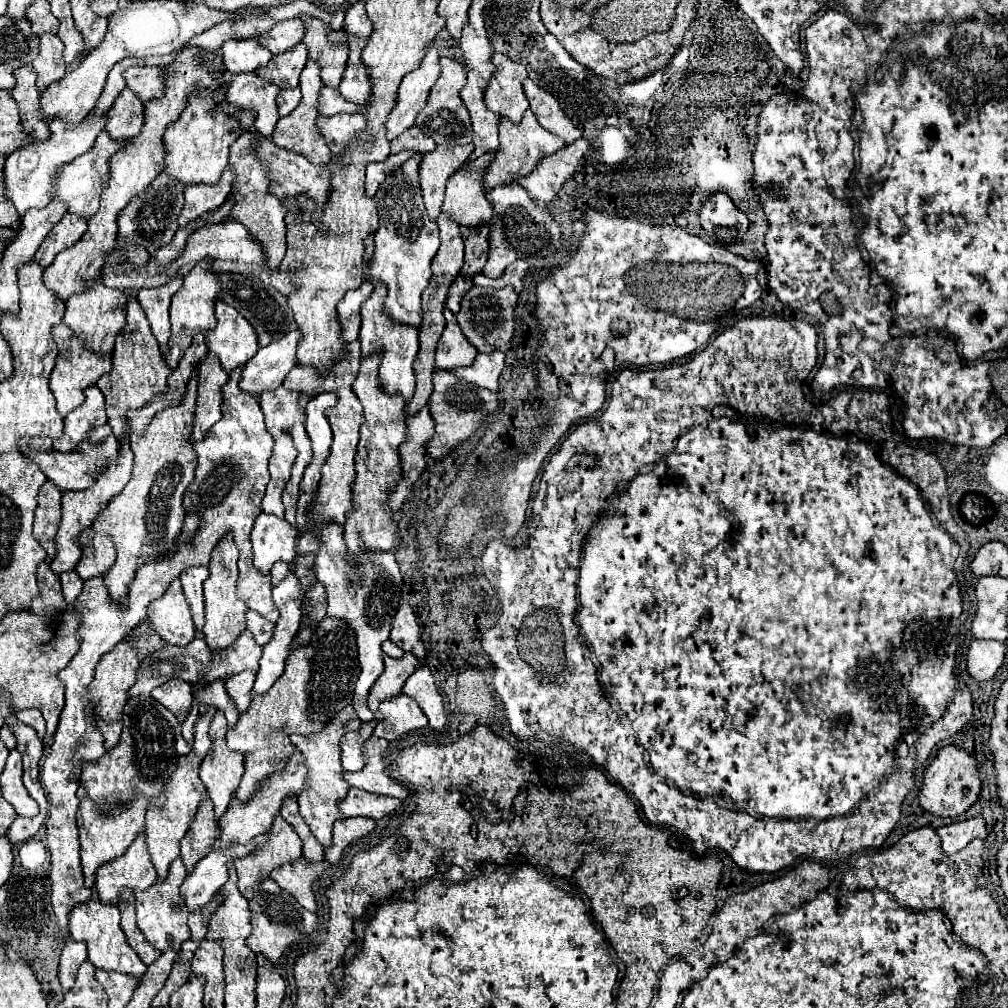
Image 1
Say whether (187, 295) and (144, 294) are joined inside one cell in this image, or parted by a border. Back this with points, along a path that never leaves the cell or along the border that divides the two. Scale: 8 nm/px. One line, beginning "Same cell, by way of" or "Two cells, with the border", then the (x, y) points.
Two cells, with the border (161, 350), (166, 349), (168, 345), (171, 334), (169, 317), (171, 299), (183, 286), (182, 278)

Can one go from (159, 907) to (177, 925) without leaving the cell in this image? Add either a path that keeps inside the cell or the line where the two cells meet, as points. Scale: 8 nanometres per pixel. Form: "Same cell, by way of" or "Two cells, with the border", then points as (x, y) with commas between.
Same cell, by way of (166, 919)

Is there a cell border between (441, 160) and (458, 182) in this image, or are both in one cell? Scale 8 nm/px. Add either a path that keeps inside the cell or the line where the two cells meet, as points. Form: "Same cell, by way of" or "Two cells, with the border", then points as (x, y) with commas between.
Two cells, with the border (442, 212), (446, 184), (449, 180), (449, 177), (453, 173), (456, 173), (458, 170), (460, 170), (460, 168), (464, 167), (468, 162)

